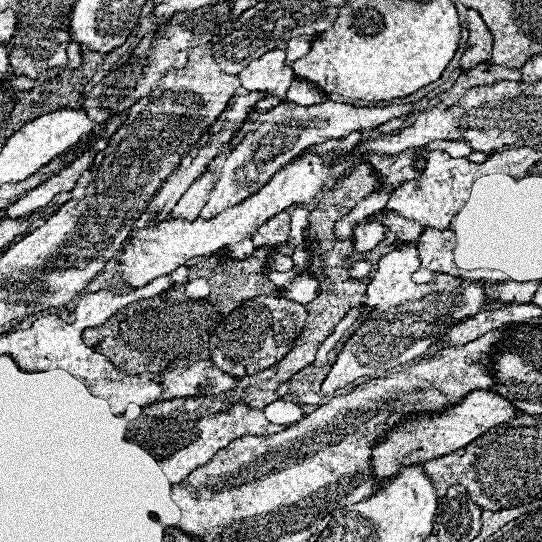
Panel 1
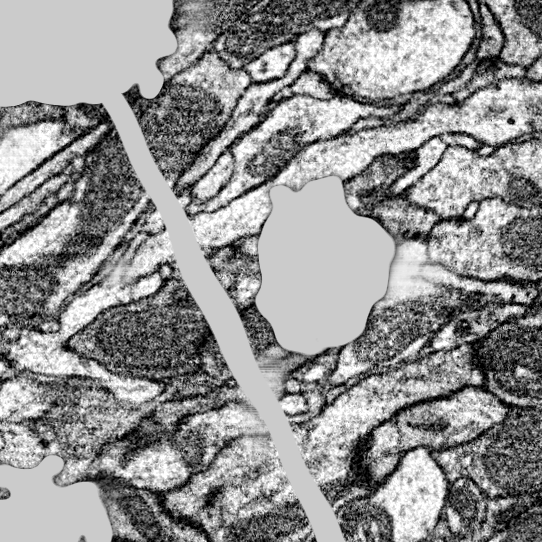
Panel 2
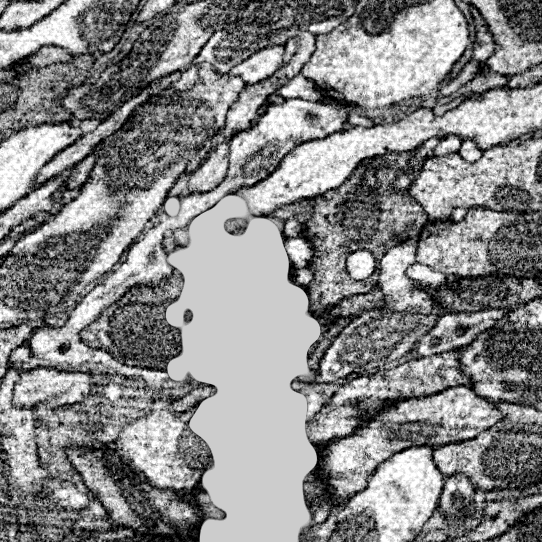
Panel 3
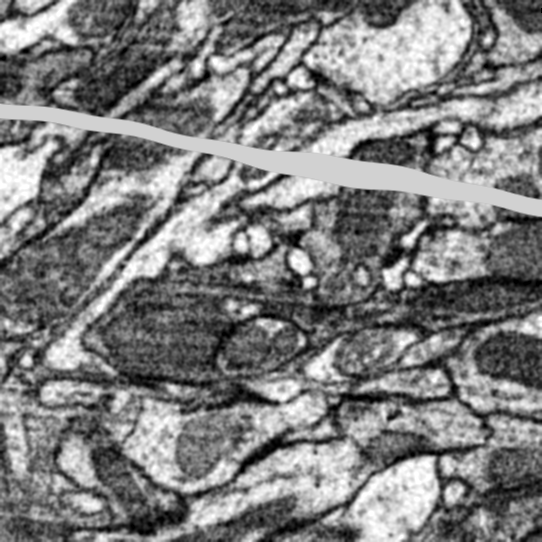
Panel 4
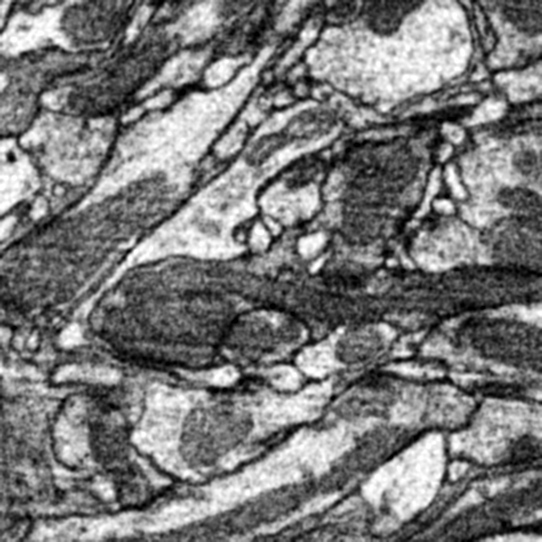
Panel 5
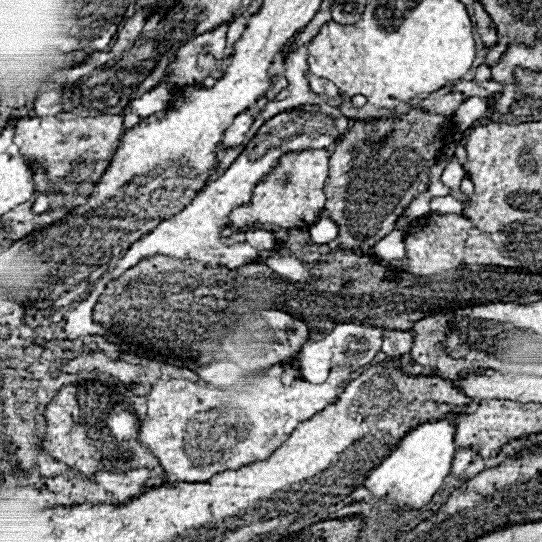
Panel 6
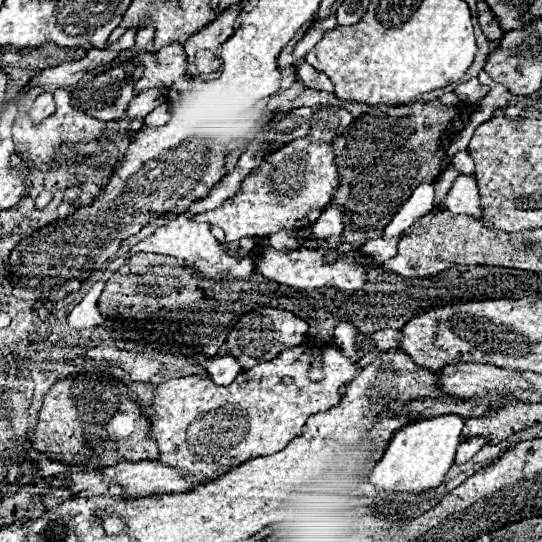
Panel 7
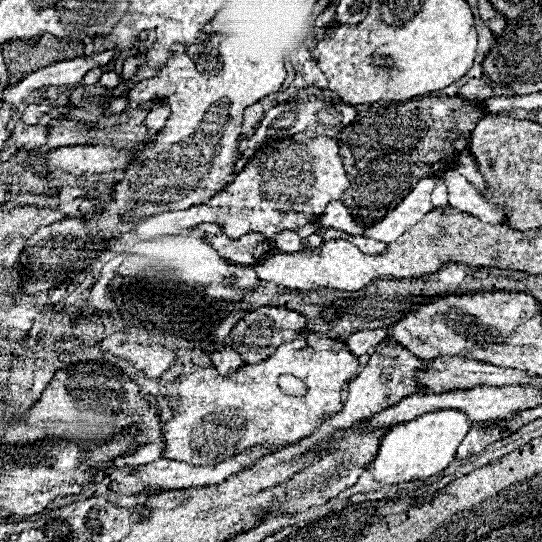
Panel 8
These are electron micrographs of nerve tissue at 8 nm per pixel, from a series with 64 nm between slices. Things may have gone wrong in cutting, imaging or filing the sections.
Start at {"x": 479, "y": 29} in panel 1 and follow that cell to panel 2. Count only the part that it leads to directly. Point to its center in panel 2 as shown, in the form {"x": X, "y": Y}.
{"x": 492, "y": 42}

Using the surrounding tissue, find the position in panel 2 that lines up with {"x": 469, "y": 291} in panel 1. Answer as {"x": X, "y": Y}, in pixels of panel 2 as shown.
{"x": 473, "y": 289}

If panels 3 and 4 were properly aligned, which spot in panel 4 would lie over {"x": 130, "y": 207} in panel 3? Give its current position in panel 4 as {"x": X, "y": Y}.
{"x": 129, "y": 213}

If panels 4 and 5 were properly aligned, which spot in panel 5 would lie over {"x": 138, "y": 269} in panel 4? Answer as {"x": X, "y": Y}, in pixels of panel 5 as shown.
{"x": 139, "y": 261}

